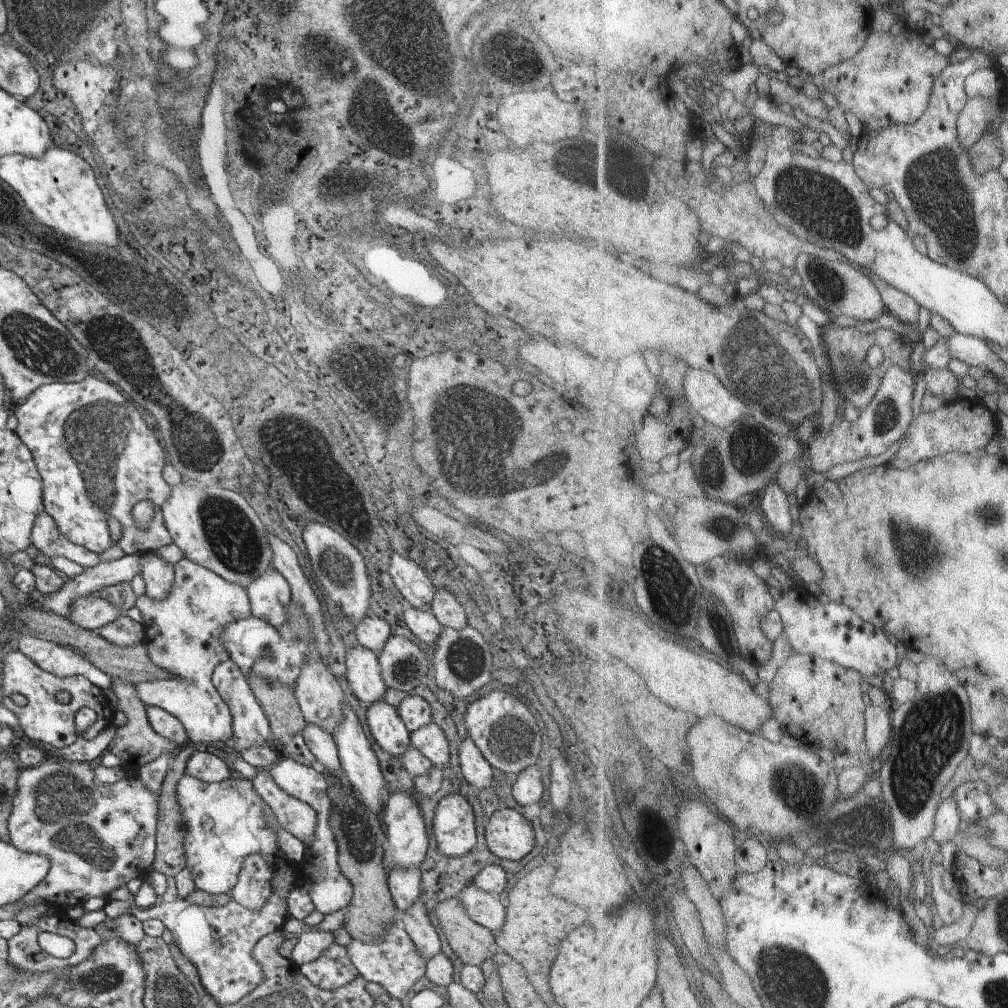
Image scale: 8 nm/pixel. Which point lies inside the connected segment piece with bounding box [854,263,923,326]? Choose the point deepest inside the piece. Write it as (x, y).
(906, 308)

